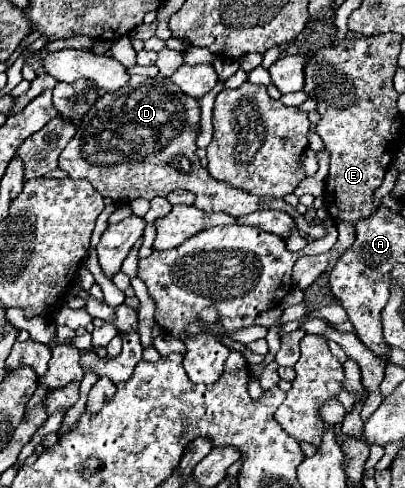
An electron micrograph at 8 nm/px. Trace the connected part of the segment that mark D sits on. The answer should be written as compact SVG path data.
M131 75L129 85L115 93L101 95L87 115L77 123L75 137L59 155L59 167L67 171L71 179L89 179L103 197L111 197L113 201L129 201L135 197L151 201L157 195L167 197L175 189L187 189L195 193L195 207L203 211L225 211L229 215L243 217L271 207L289 213L299 231L308 238L319 239L324 236L323 225L311 226L303 215L283 199L261 201L259 197L243 193L243 189L233 189L233 185L221 185L221 181L213 181L195 155L199 113L197 99L181 93L169 77L157 75L151 79L143 75Z

